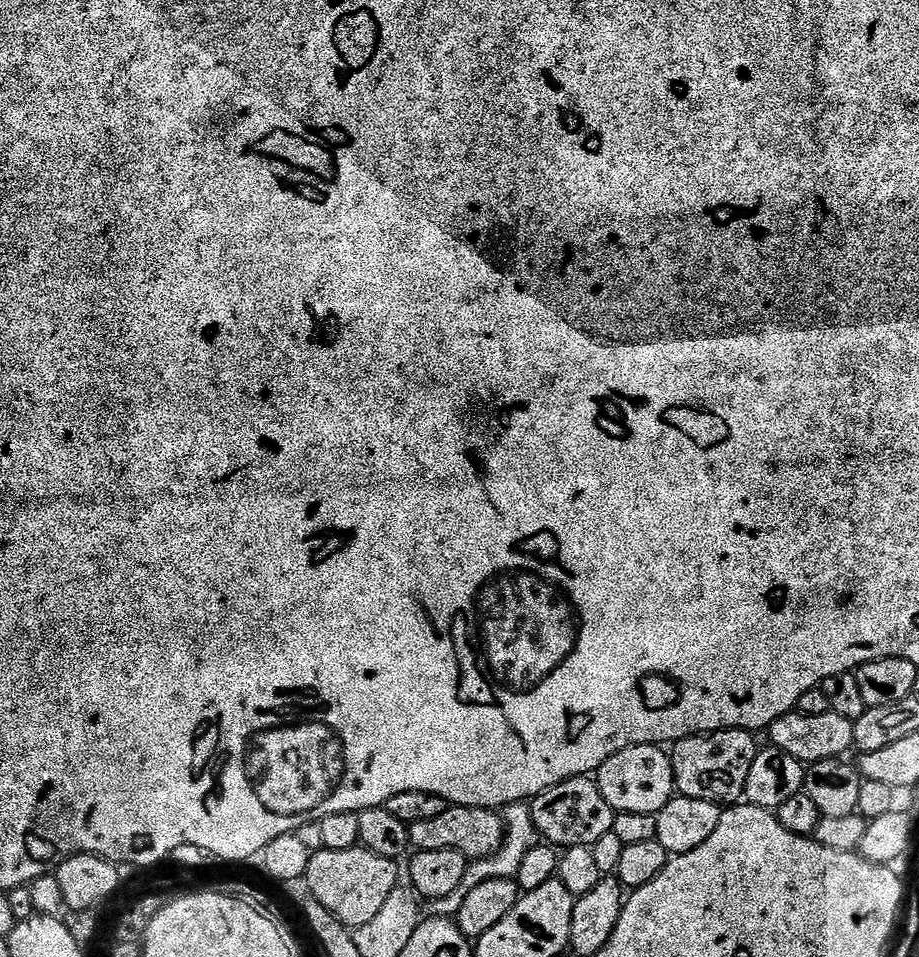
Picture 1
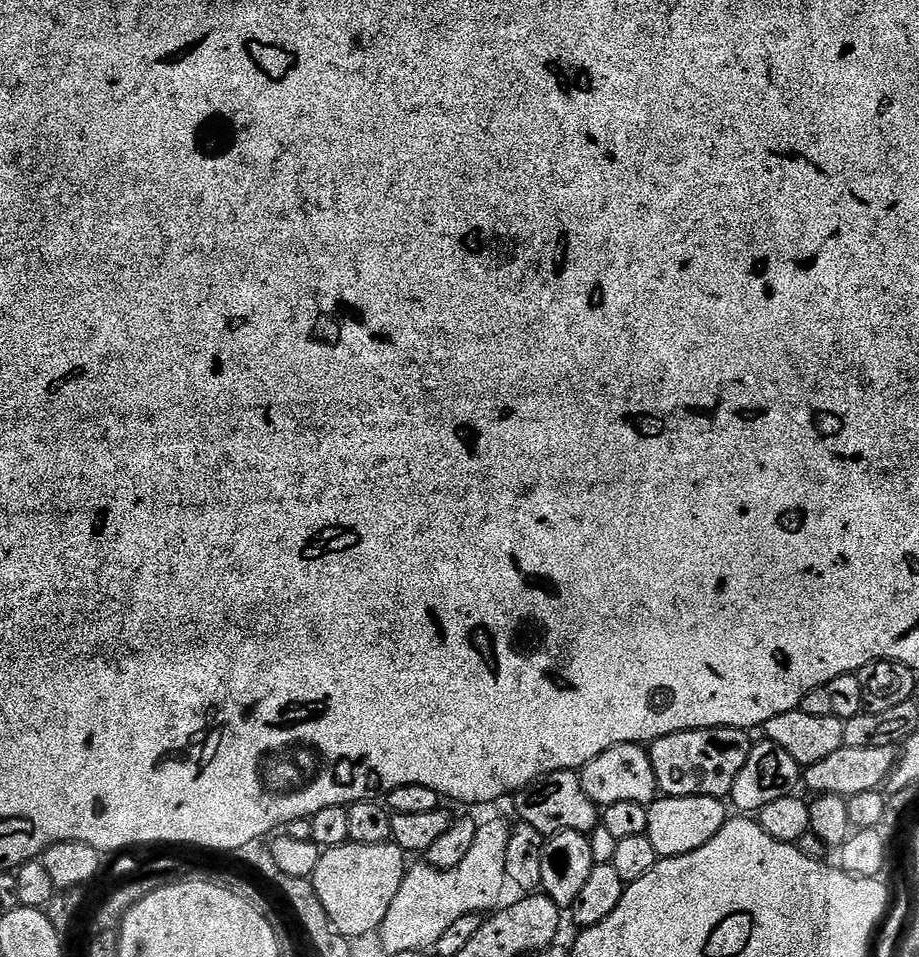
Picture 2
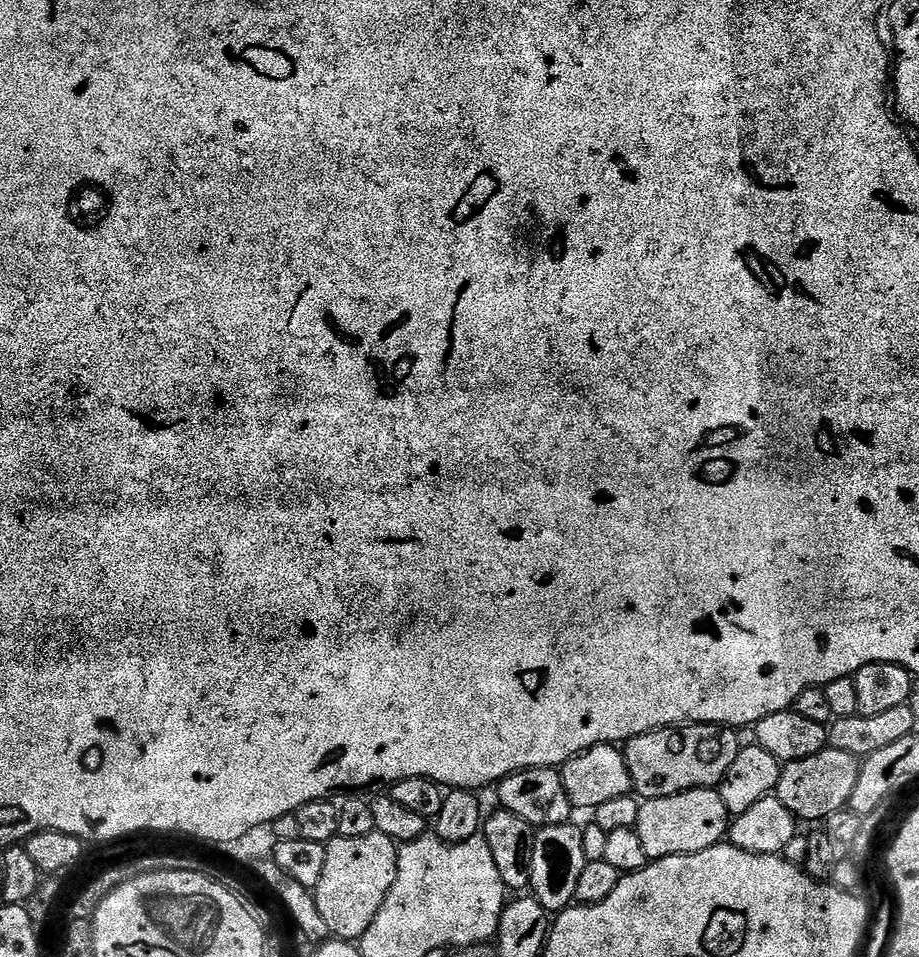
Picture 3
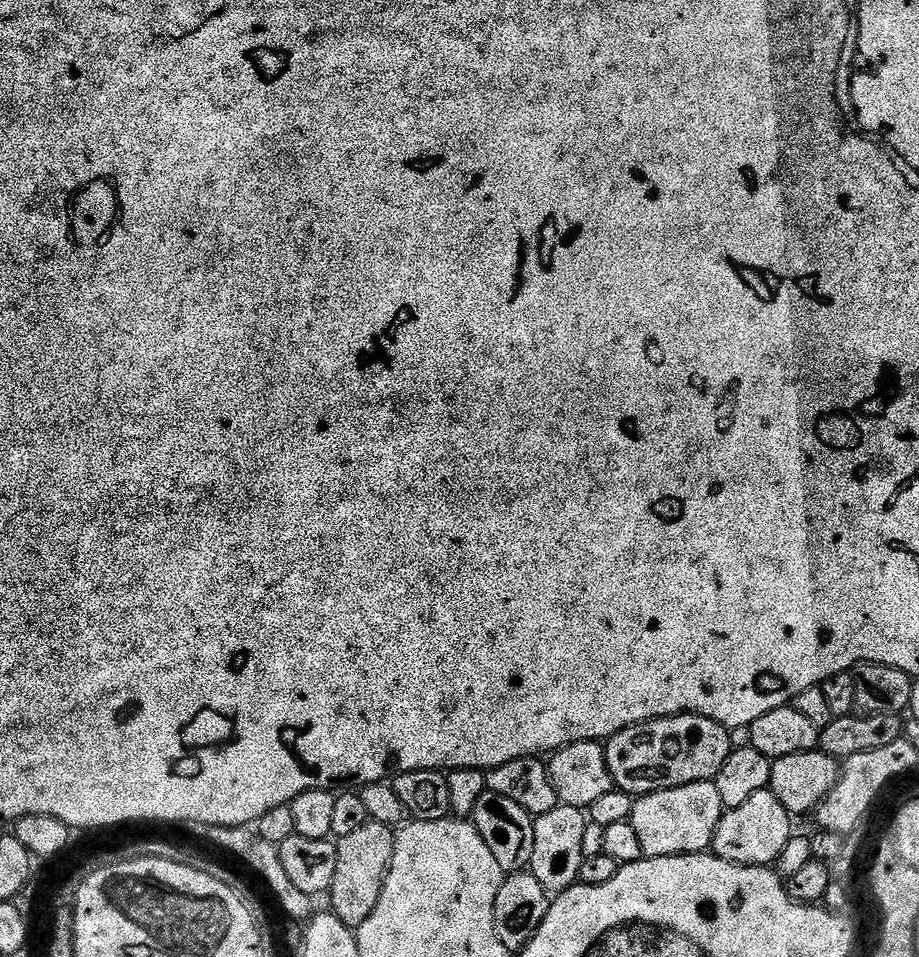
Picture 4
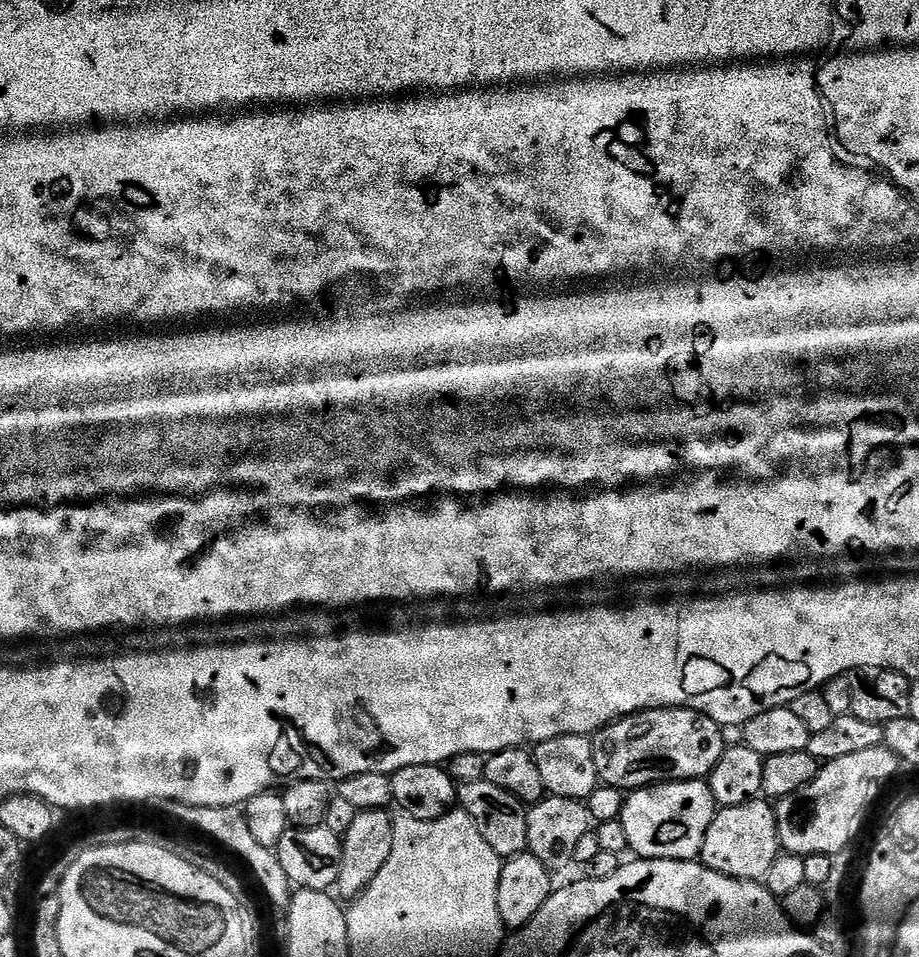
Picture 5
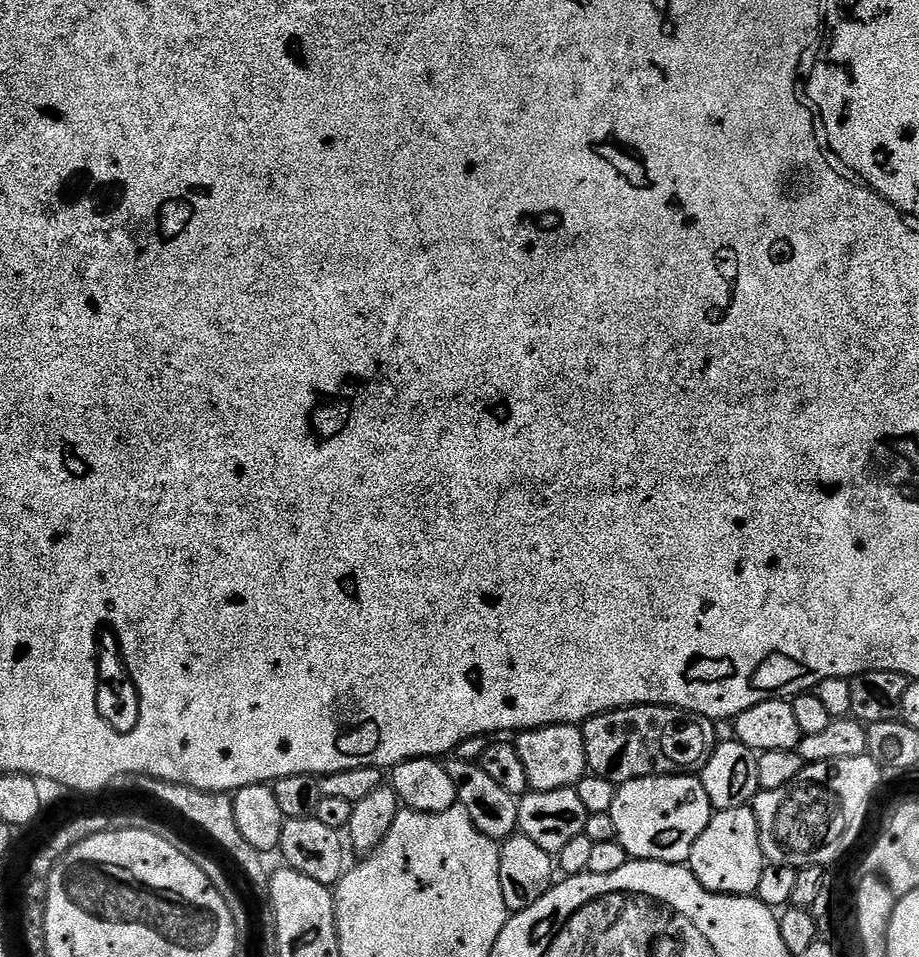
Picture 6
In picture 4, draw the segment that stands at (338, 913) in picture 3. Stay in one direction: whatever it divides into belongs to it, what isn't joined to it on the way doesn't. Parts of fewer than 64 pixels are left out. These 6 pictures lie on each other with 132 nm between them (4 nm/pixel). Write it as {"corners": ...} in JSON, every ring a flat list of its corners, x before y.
{"corners":[[371,822,352,831,348,837,335,841,338,867,334,870,330,911,346,927,358,929,362,922,366,922,366,918,370,918,370,914,374,914,374,906,378,906,378,898,382,894,384,879,392,861,395,841,396,833,393,829]]}

